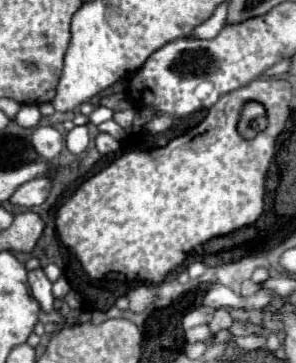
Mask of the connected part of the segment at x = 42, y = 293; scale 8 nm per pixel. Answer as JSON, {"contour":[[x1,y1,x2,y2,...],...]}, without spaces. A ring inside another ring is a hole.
{"contour":[[36,268,36,270,30,270,30,272,28,272,28,284,30,284,32,296,38,300,40,308,42,308,44,312,52,310,52,306,54,306,52,282,46,278,46,274,44,274,42,268]]}

